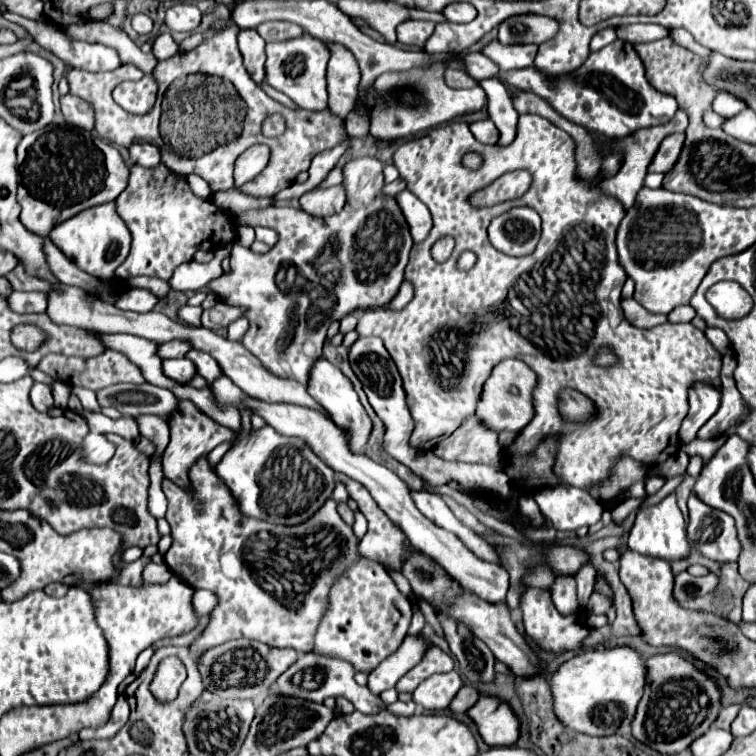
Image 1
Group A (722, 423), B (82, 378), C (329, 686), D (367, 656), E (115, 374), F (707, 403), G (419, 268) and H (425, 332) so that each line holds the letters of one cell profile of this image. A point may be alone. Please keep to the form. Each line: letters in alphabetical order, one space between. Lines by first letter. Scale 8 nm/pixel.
A
B E
C
D
F
G H

